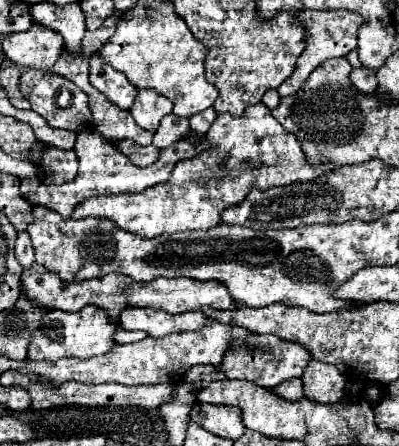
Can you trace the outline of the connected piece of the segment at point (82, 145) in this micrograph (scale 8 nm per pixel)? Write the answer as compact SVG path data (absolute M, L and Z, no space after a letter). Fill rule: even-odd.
M86 130L86 132L80 132L78 138L76 138L76 146L74 146L74 152L78 156L78 162L80 162L80 168L78 168L78 174L72 182L68 184L60 184L60 186L44 186L40 184L34 192L28 192L24 194L24 198L30 202L30 204L42 204L46 208L60 208L60 214L64 218L70 218L70 214L74 212L74 208L78 204L82 204L84 200L92 198L92 196L104 196L104 194L126 194L126 192L142 192L150 186L156 186L156 184L162 184L162 182L168 182L170 180L170 174L174 170L174 166L178 162L182 162L184 158L194 158L198 154L202 154L204 150L210 148L210 142L202 136L198 140L178 140L174 144L170 144L168 148L160 150L160 156L156 162L152 162L150 166L134 166L122 152L118 152L110 142L106 142L96 130Z

